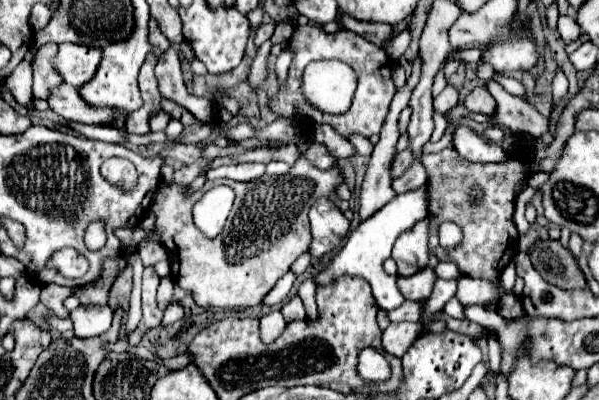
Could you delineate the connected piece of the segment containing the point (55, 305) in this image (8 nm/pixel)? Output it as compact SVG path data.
M47 284L47 288L41 290L41 304L45 304L55 316L69 318L69 310L63 306L63 300L69 298L69 296L73 296L73 294L75 294L75 288Z

